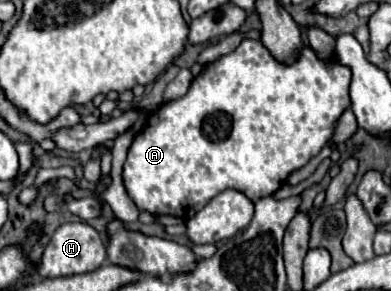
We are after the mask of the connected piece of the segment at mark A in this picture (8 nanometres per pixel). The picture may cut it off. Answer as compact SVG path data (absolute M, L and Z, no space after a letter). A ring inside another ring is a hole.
M244 39L238 49L210 65L206 65L206 71L202 75L198 75L192 85L190 85L190 91L176 99L176 101L170 101L166 103L164 107L160 107L146 123L146 127L134 137L132 145L130 145L130 151L128 151L128 159L124 163L124 173L122 173L122 179L124 179L124 187L128 191L128 195L132 197L132 201L136 203L136 207L140 211L148 211L152 215L174 215L174 217L180 217L180 219L190 219L192 215L196 215L212 197L216 197L218 193L222 193L224 189L238 189L238 191L244 191L252 201L258 201L266 195L272 195L274 191L278 191L282 187L282 183L286 181L286 177L304 167L312 157L316 157L320 153L320 149L326 145L326 141L332 137L332 131L334 131L334 125L338 121L338 117L342 115L342 111L346 107L350 107L350 97L348 97L348 85L350 85L350 71L348 67L342 67L338 65L336 61L332 61L330 65L322 63L316 53L308 47L302 47L300 51L300 57L296 59L296 63L292 65L282 65L282 63L276 63L276 59L272 59L270 51L260 43L260 41L254 41L254 39Z

